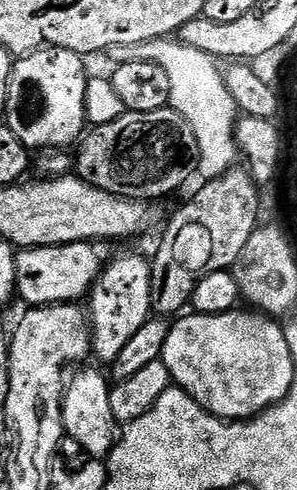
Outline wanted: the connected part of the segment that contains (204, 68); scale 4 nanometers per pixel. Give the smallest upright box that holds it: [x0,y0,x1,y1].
[111,38,238,181]

